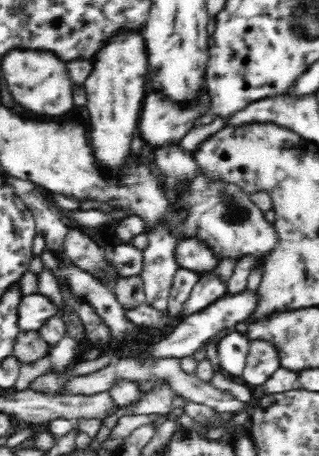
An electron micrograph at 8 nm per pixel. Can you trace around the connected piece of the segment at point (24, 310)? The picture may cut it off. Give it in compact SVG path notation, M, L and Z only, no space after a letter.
M38 293L23 295L18 303L18 326L20 331L36 331L46 323L50 315L60 312L50 298Z

